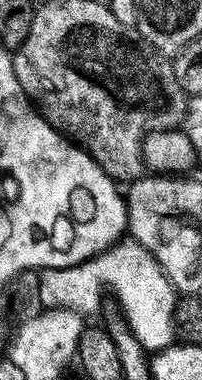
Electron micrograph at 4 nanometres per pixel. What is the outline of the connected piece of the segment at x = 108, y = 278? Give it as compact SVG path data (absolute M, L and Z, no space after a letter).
M126 236L109 246L102 254L93 260L87 260L77 267L78 279L70 282L70 274L66 272L57 275L59 286L50 286L51 275L39 273L38 301L43 307L62 307L74 310L83 316L94 314L102 302L102 289L111 290L118 306L122 309L124 325L134 339L147 352L167 350L175 345L174 308L176 291L174 285L164 276L160 264L148 252L148 248Z

